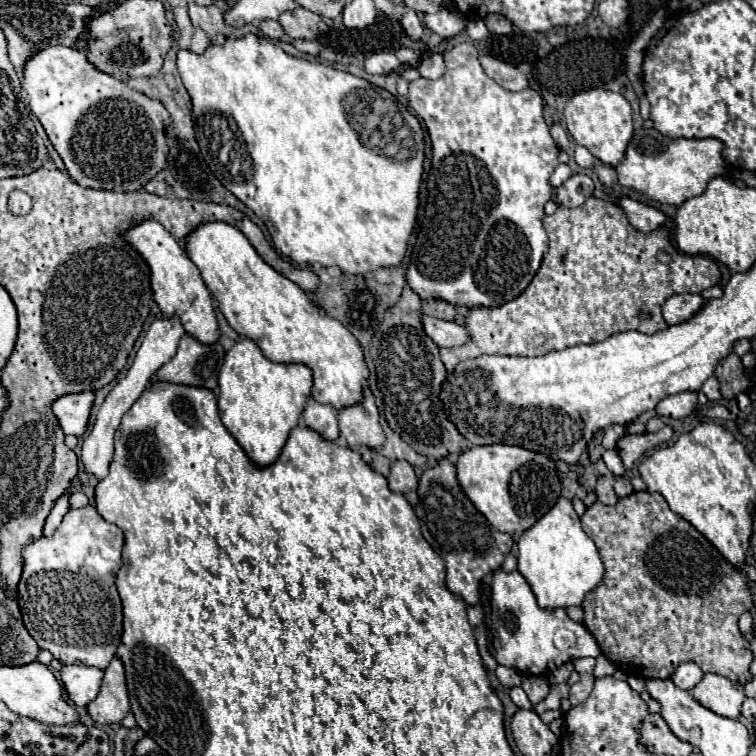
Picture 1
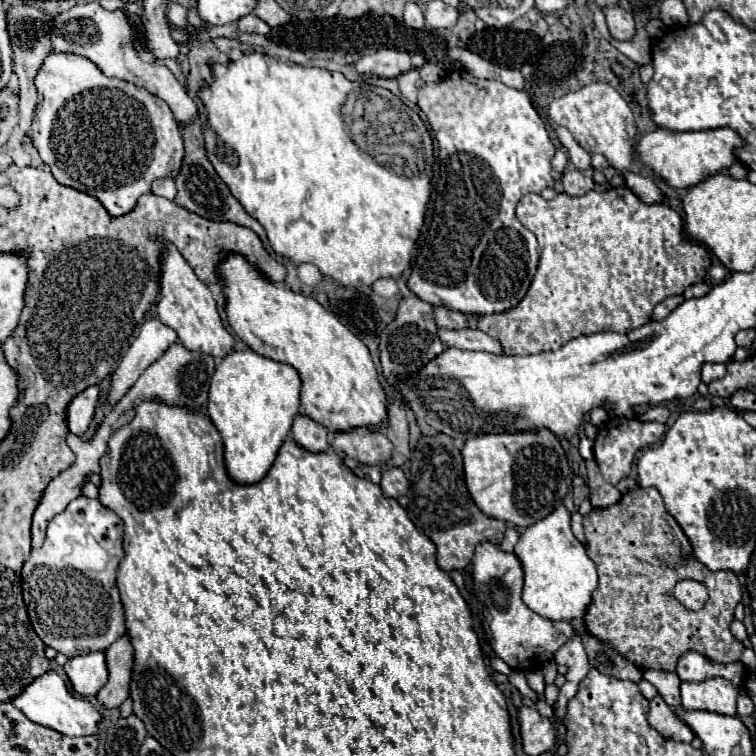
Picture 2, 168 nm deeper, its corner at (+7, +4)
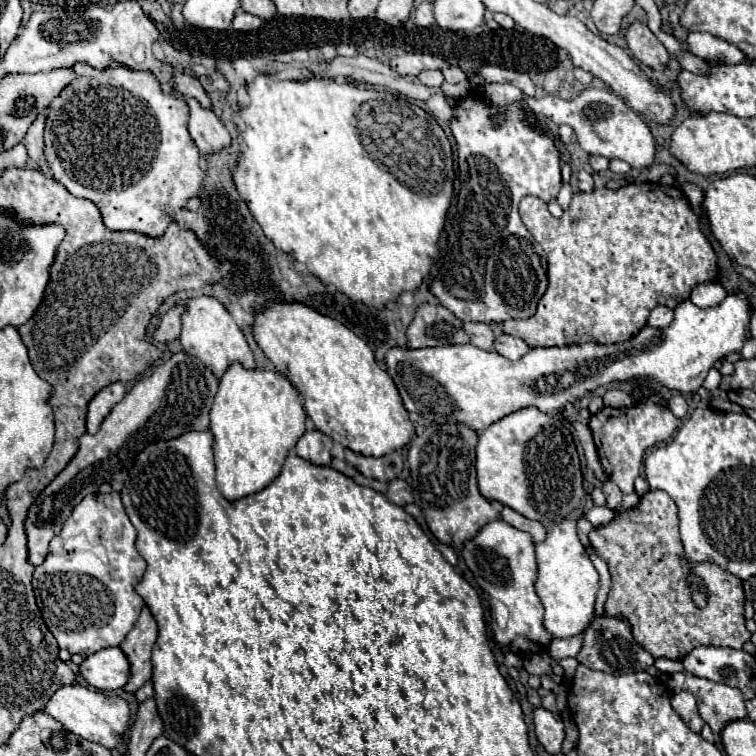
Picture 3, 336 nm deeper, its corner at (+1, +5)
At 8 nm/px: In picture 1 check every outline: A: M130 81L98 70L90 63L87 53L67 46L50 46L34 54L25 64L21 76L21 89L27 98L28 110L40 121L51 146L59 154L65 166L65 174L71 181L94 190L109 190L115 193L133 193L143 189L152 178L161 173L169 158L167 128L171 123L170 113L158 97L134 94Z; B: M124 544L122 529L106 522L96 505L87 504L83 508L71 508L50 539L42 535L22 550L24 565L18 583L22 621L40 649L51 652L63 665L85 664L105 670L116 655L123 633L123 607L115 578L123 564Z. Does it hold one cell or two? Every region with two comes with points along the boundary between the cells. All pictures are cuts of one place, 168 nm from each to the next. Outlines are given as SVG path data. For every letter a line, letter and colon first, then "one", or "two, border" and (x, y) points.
A: one
B: one

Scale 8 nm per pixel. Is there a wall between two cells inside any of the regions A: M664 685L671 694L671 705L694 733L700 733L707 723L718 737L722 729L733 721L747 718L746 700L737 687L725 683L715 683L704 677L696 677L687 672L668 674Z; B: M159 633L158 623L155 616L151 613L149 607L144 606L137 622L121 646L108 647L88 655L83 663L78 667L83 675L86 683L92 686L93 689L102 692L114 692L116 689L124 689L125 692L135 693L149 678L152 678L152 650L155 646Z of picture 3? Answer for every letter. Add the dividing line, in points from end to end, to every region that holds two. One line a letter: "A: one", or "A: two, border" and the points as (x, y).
A: two, border (671, 695), (681, 690), (688, 690), (696, 699), (698, 712), (706, 722)
B: two, border (120, 646), (119, 648), (129, 663), (129, 676), (123, 688)

